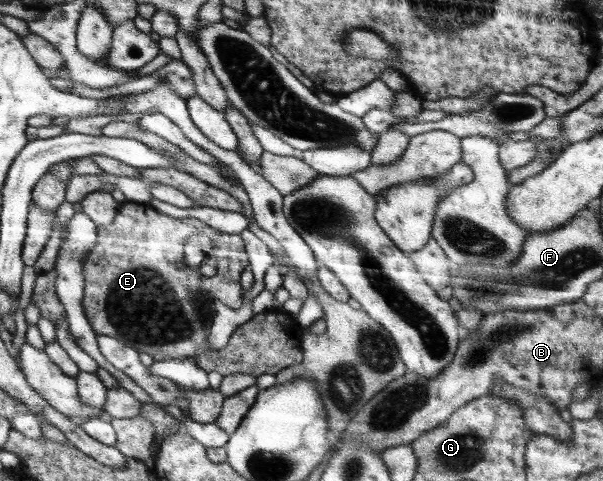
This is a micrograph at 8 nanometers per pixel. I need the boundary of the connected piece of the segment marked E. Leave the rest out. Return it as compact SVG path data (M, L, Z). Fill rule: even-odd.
M134 201L121 204L115 219L113 219L113 223L107 226L98 227L97 231L98 240L95 243L95 246L89 250L87 256L82 260L82 273L85 279L82 306L85 316L90 322L91 328L96 334L112 336L113 338L120 340L124 345L134 348L138 353L144 352L145 354L152 356L155 361L167 360L168 358L174 358L175 360L192 358L196 362L196 365L205 370L205 372L219 373L224 377L235 373L249 374L254 378L261 376L261 374L274 375L277 374L277 372L279 372L282 368L299 364L302 361L301 342L303 338L303 331L306 326L300 324L300 322L296 319L296 314L290 313L289 311L285 311L283 309L263 311L259 314L254 314L245 324L241 324L241 326L238 326L235 329L235 332L233 332L233 334L230 336L229 342L222 349L215 350L208 347L208 323L210 322L209 308L211 307L211 304L214 301L219 301L233 310L237 310L237 308L242 305L241 276L243 269L249 265L249 257L251 255L247 246L245 245L242 235L225 234L223 232L219 232L219 230L215 230L215 228L211 228L211 226L208 226L205 224L205 222L201 222L201 220L197 220L195 218L171 218L171 216L166 216L165 214L160 214L157 212L149 203L135 203ZM196 235L206 235L211 239L213 248L210 252L210 256L215 256L217 259L218 268L218 273L216 273L214 276L205 277L203 275L199 276L199 278L191 278L189 275L190 270L187 268L187 266L185 266L184 270L177 270L177 266L175 266L177 262L180 262L181 265L181 260L183 260L183 246L185 246L187 239ZM195 304L201 304L200 308L196 309Z

